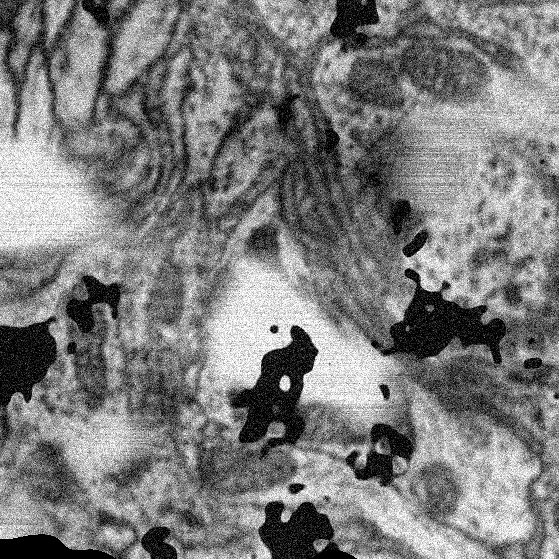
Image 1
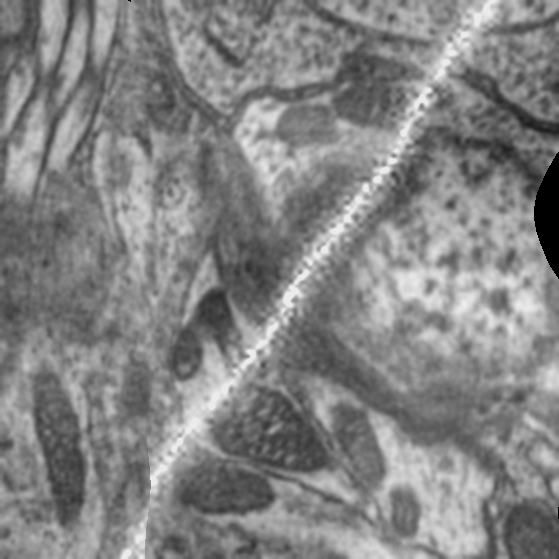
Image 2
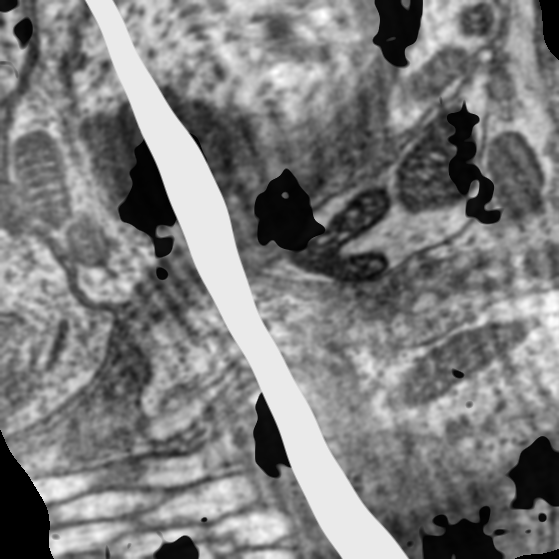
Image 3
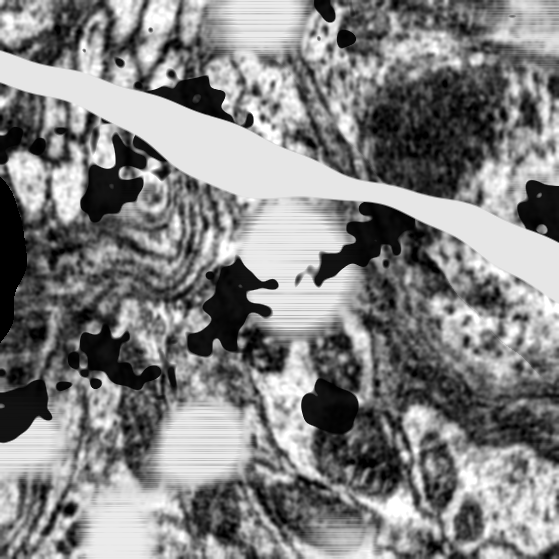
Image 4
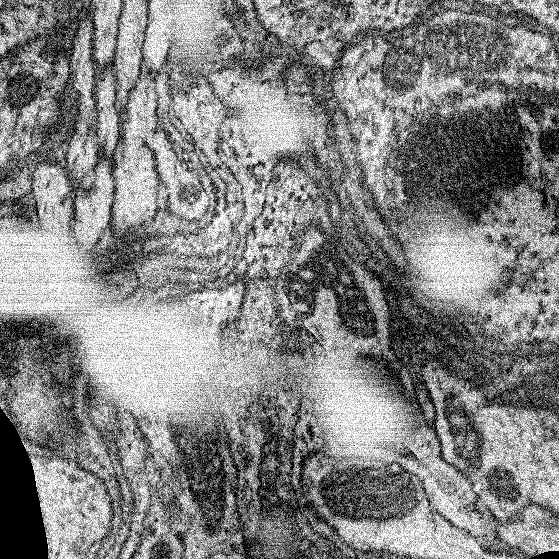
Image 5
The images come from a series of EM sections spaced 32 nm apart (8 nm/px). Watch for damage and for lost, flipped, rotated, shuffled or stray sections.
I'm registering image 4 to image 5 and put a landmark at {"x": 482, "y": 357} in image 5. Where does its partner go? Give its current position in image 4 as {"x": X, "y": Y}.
{"x": 470, "y": 404}

